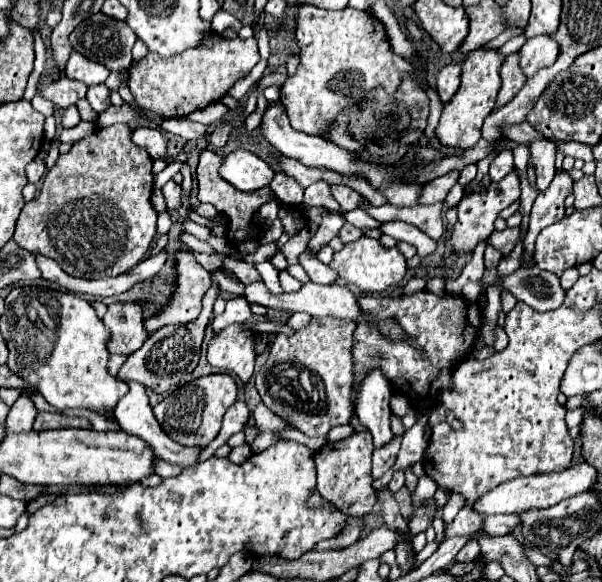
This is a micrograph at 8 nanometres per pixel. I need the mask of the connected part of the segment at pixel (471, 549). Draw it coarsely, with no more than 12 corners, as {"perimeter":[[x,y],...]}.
{"perimeter":[[471,538],[455,556],[457,562],[473,562],[479,556],[477,540]]}

